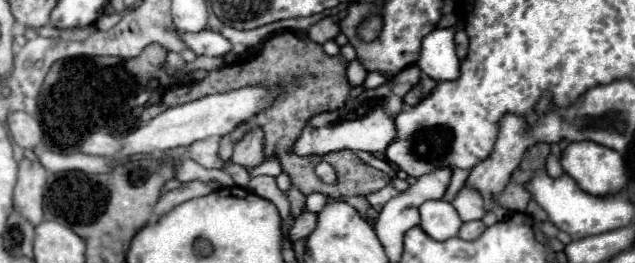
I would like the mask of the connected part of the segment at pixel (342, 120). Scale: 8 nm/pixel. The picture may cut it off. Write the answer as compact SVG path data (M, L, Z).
M408 66L394 78L390 78L386 84L374 88L374 90L364 90L358 98L348 100L344 108L338 112L324 112L314 116L302 130L294 152L300 156L306 154L328 154L336 150L366 150L369 153L384 151L387 146L396 138L396 128L394 128L394 118L402 112L402 98L418 84L420 80L420 68L418 66Z

